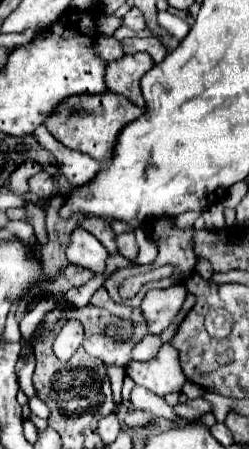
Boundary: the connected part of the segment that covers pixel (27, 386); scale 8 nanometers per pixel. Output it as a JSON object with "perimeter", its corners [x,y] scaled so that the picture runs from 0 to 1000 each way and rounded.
{"perimeter":[[[124,797],[124,802],[116,802],[116,811],[76,829],[76,860],[84,860],[84,869],[92,869],[116,886],[149,886],[149,869],[141,869],[133,851],[124,851],[133,820],[141,820],[141,806],[133,806],[133,797]]]}

